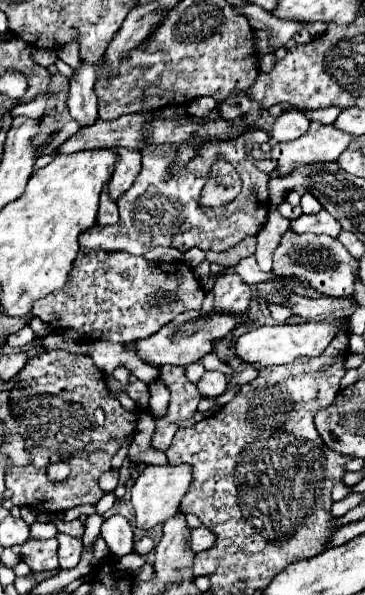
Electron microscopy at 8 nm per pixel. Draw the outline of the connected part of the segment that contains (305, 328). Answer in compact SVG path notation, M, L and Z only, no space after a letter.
M338 319L334 323L328 321L306 321L306 323L298 323L298 325L264 325L258 327L250 333L244 333L236 339L236 355L246 361L246 363L254 363L258 367L264 365L282 365L288 363L296 357L308 355L308 357L316 357L320 355L326 345L332 341L332 337L338 331L348 331L348 321L346 319Z

